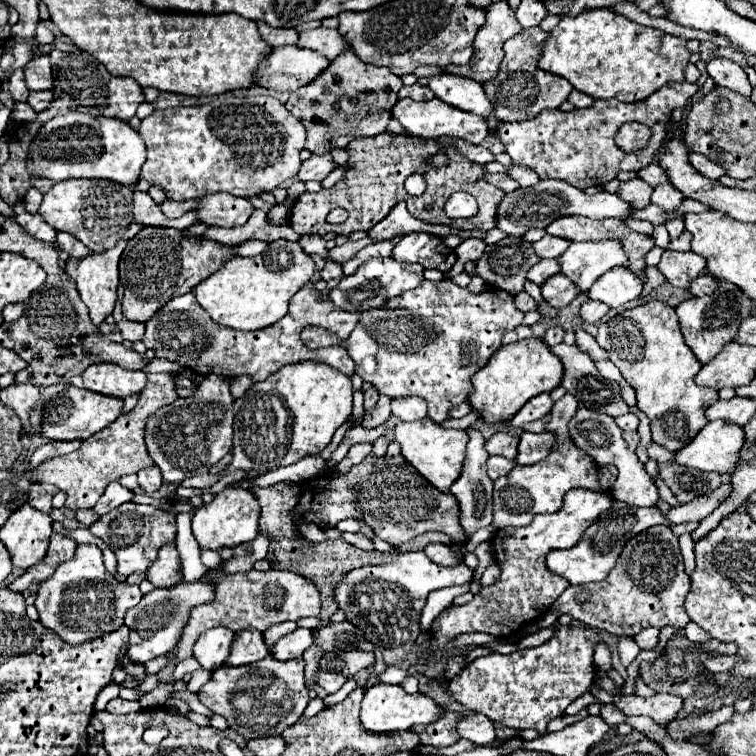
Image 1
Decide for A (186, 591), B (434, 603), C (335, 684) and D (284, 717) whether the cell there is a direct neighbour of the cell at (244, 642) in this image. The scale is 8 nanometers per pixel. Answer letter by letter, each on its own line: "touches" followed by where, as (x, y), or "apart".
A: apart
B: apart
C: apart
D: touches (246, 663)

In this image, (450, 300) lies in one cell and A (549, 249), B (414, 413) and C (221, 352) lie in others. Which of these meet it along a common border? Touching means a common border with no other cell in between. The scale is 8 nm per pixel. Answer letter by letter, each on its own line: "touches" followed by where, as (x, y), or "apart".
A: apart
B: touches (414, 396)
C: touches (332, 345)

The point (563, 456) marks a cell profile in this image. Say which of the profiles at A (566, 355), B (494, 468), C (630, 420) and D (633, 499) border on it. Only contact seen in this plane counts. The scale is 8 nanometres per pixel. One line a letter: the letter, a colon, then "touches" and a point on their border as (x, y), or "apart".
A: touches (574, 398)
B: touches (506, 473)
C: apart
D: touches (576, 445)

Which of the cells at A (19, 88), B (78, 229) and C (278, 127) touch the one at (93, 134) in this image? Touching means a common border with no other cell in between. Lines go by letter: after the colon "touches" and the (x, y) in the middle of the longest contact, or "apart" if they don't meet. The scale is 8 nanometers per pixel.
A: apart
B: touches (95, 178)
C: touches (145, 152)

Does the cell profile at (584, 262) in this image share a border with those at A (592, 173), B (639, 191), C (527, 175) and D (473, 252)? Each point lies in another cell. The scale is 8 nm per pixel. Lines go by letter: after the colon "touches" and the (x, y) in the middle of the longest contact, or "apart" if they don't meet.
A: apart
B: apart
C: apart
D: apart

